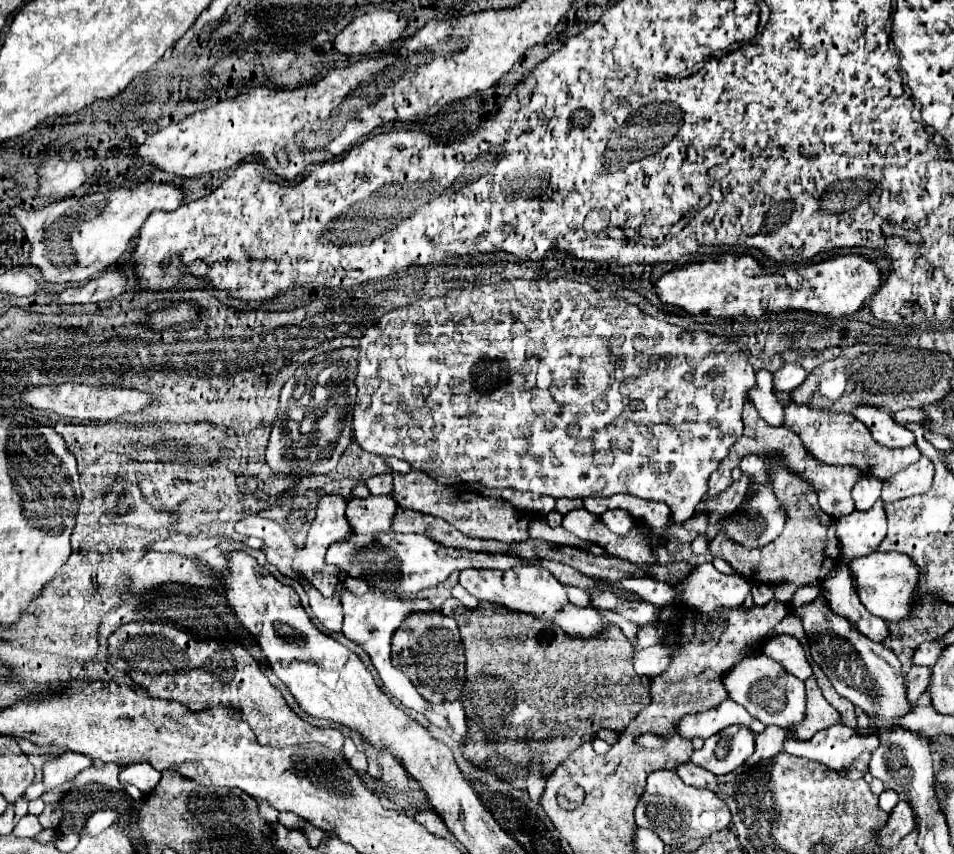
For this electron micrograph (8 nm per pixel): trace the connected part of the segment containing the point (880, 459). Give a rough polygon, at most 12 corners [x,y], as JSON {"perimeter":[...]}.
{"perimeter":[[790,402],[784,426],[830,466],[886,480],[918,448],[884,448],[852,414]]}

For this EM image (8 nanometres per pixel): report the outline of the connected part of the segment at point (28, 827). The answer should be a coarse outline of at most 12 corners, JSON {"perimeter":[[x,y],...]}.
{"perimeter":[[32,814],[16,824],[14,836],[32,838],[42,826]]}

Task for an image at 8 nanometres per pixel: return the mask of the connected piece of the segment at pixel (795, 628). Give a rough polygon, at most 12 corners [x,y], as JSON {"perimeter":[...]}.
{"perimeter":[[788,614],[768,636],[778,632],[806,636],[800,618]]}

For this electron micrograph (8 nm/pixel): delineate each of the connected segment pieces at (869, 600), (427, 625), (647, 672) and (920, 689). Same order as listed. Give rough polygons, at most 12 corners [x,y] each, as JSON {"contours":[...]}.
{"contours":[[[898,552],[848,564],[860,602],[886,622],[914,604],[918,572]],[[410,616],[392,664],[428,702],[454,700],[466,656],[454,618]],[[650,646],[632,656],[640,676],[662,674],[674,648]],[[912,666],[906,672],[908,702],[926,692],[930,668]]]}

